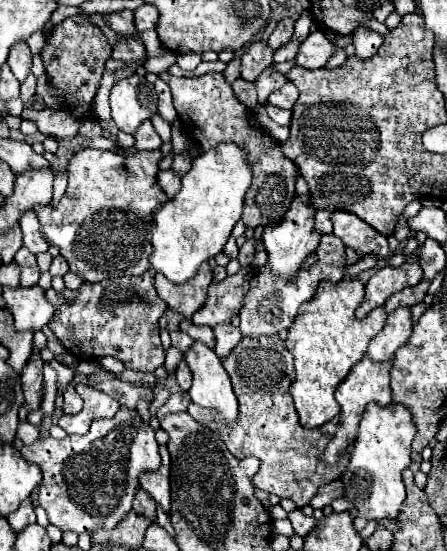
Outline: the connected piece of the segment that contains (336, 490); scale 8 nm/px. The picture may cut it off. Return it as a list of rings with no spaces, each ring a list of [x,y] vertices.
[[[330,481],[328,485],[320,487],[320,491],[310,499],[310,507],[312,509],[324,509],[326,505],[332,503],[332,499],[342,497],[342,483],[340,481]]]

